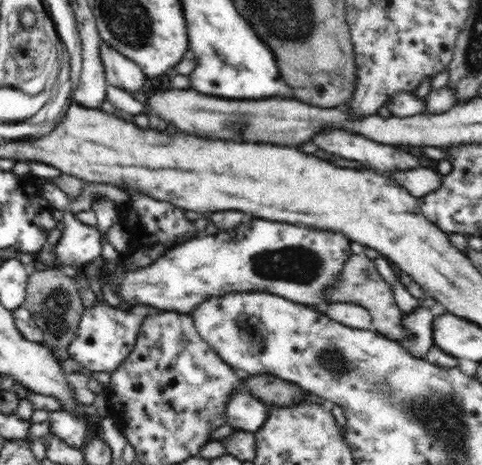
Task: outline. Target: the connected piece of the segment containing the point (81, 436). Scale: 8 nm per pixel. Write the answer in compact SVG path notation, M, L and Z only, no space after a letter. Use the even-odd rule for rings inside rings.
M60 409L49 412L49 432L62 439L66 444L79 448L90 438L90 427L86 421L78 419L72 413Z

